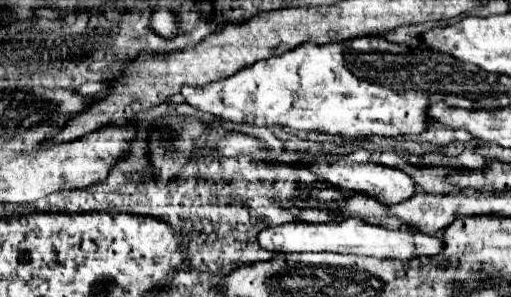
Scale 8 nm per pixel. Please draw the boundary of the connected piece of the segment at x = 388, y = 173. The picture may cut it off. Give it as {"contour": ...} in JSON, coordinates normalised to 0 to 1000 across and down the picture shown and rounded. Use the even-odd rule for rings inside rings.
{"contour":[[[628,515],[624,529],[613,529],[609,542],[581,542],[577,556],[581,556],[581,569],[601,569],[613,589],[640,603],[656,630],[675,630],[687,643],[714,643],[753,690],[773,690],[773,684],[785,684],[785,677],[800,670],[804,657],[812,657],[812,616],[789,576],[757,562],[757,556],[726,549],[726,542],[722,549],[699,549],[699,542],[687,542],[683,522]]]}

